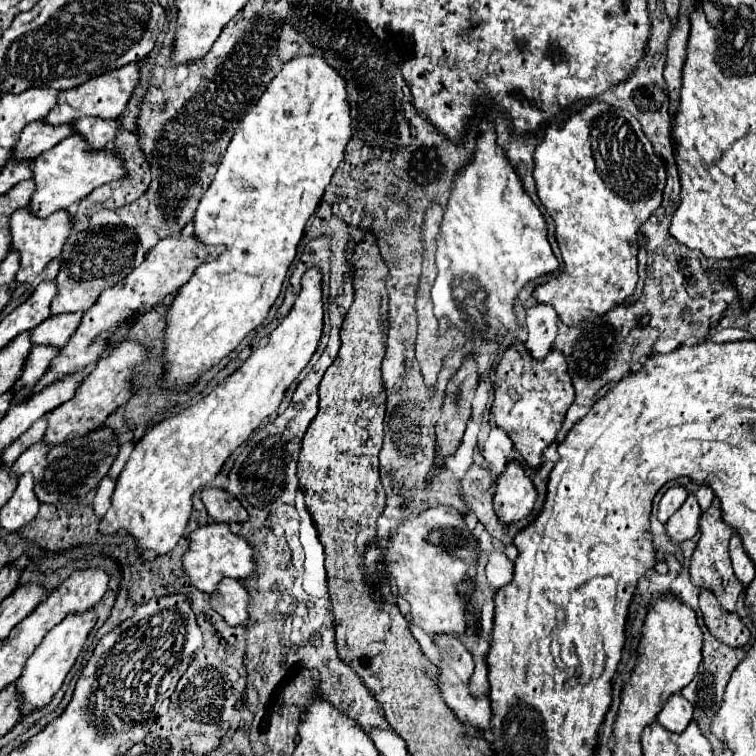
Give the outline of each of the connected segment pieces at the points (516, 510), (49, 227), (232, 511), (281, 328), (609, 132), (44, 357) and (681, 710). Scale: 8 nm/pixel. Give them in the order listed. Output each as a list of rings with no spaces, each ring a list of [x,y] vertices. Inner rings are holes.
[[[518,461],[508,463],[508,471],[498,477],[498,491],[494,495],[496,517],[504,523],[518,523],[526,519],[536,505],[538,491],[524,467]]]
[[[22,207],[12,215],[12,249],[20,251],[20,271],[16,275],[18,283],[24,283],[28,277],[34,277],[44,271],[44,267],[62,253],[62,247],[70,237],[74,223],[76,221],[68,211],[56,211],[50,217],[42,219],[32,215],[30,207]]]
[[[204,489],[202,501],[214,523],[246,523],[248,511],[224,489]]]
[[[312,267],[302,275],[302,291],[290,313],[270,333],[268,345],[256,347],[212,393],[202,397],[196,405],[156,423],[136,443],[116,481],[112,505],[100,521],[100,531],[110,535],[124,527],[136,537],[140,551],[154,549],[158,555],[172,551],[190,521],[192,495],[210,483],[222,471],[224,461],[278,409],[286,389],[308,365],[320,343],[322,319],[322,273],[318,267]]]
[[[592,101],[590,105],[586,105],[582,111],[570,115],[570,119],[566,119],[564,123],[550,123],[544,135],[544,141],[536,147],[534,151],[534,179],[536,179],[536,189],[538,189],[538,197],[542,201],[542,205],[546,207],[546,211],[550,213],[550,217],[554,219],[556,225],[556,241],[564,259],[564,269],[562,275],[558,275],[556,279],[550,279],[548,283],[540,285],[534,289],[534,297],[538,299],[538,303],[546,303],[552,305],[556,309],[556,313],[560,315],[560,321],[564,321],[566,325],[578,327],[584,321],[590,321],[594,317],[606,315],[610,309],[618,307],[620,303],[624,303],[626,297],[630,297],[636,291],[636,283],[638,283],[638,229],[640,225],[660,207],[662,203],[662,193],[664,193],[664,185],[666,185],[666,167],[664,161],[654,153],[652,143],[646,139],[640,123],[624,109],[616,109],[612,105],[606,105],[602,101]]]
[[[34,345],[28,361],[24,365],[24,373],[22,377],[16,381],[16,399],[26,399],[32,393],[32,387],[42,379],[42,375],[48,371],[48,365],[52,363],[52,359],[60,355],[58,347],[50,347],[50,345]]]
[[[676,693],[676,695],[672,695],[672,699],[668,699],[664,709],[660,711],[658,723],[664,725],[672,733],[682,733],[690,725],[692,713],[694,713],[692,703],[688,703],[688,699],[684,699],[684,697],[680,697],[680,693]]]

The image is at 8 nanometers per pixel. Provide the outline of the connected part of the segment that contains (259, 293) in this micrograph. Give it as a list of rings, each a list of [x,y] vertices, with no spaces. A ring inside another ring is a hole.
[[[302,55],[302,57],[294,57],[290,61],[284,63],[282,71],[268,83],[266,91],[262,93],[262,97],[258,99],[256,107],[244,117],[238,121],[236,129],[234,129],[234,135],[232,135],[232,141],[228,145],[228,149],[224,151],[222,155],[222,161],[218,165],[218,171],[214,175],[214,181],[210,183],[208,191],[204,193],[204,197],[200,199],[200,205],[196,209],[196,215],[194,215],[194,221],[196,221],[196,227],[194,227],[194,233],[204,241],[204,243],[210,243],[210,245],[224,245],[226,249],[210,263],[202,263],[194,275],[190,277],[190,281],[186,285],[182,285],[182,289],[176,293],[174,297],[174,303],[168,311],[168,317],[166,317],[166,363],[168,363],[168,373],[166,373],[166,379],[168,381],[174,381],[176,387],[180,387],[182,391],[190,389],[198,377],[208,371],[214,363],[218,363],[222,357],[226,357],[230,351],[234,351],[238,347],[238,343],[252,331],[256,329],[268,315],[270,307],[274,305],[274,301],[278,299],[280,295],[280,289],[282,289],[282,283],[284,283],[284,277],[286,277],[286,271],[290,267],[290,263],[294,261],[296,257],[296,249],[298,249],[298,243],[304,235],[304,227],[306,227],[306,221],[308,217],[314,213],[316,205],[320,203],[322,195],[324,195],[324,189],[326,185],[330,183],[330,177],[334,173],[334,169],[340,165],[340,161],[344,159],[344,147],[346,143],[350,141],[352,137],[352,129],[350,129],[350,123],[352,123],[352,117],[350,117],[350,103],[348,103],[348,91],[346,91],[346,79],[326,63],[324,57],[318,57],[318,55]]]

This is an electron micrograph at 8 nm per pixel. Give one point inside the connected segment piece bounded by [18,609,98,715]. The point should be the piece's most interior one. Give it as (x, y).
(45, 672)

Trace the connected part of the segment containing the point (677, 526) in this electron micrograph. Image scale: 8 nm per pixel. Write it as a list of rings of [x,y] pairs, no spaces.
[[[692,493],[686,499],[686,503],[680,507],[680,511],[674,513],[672,519],[666,523],[666,531],[676,541],[692,539],[700,527],[700,517],[702,517],[702,509],[698,505],[698,497]]]

